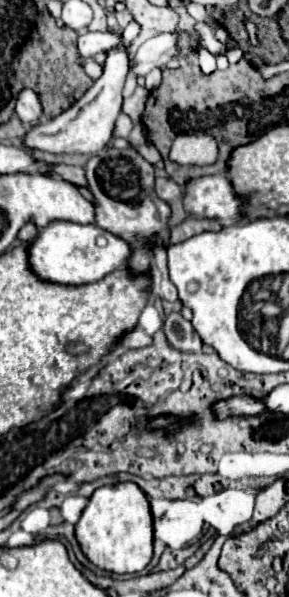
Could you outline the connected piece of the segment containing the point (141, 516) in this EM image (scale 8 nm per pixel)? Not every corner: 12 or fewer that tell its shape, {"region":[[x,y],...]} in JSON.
{"region":[[134,482],[98,488],[76,524],[100,570],[142,572],[152,512]]}

